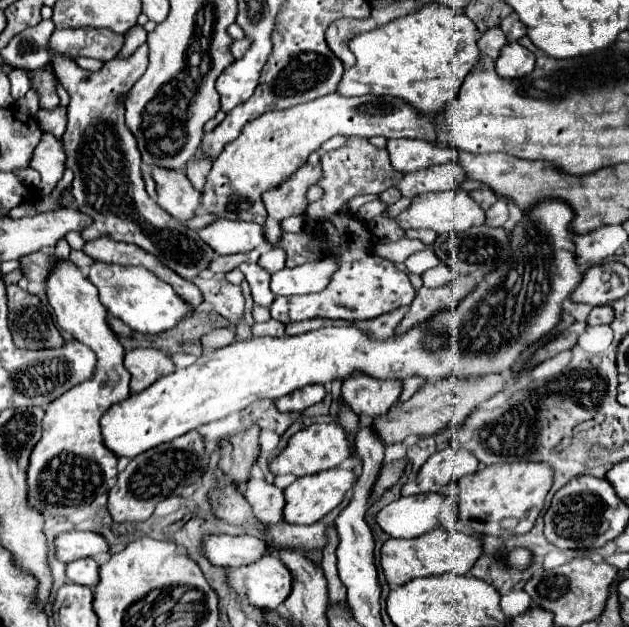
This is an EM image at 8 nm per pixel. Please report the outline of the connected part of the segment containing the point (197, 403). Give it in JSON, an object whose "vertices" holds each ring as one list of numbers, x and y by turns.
{"vertices":[[544,201,536,205,532,211,528,211,526,217,522,217,522,221,514,229,510,229,512,255,510,263,506,263,510,267,498,267,496,271,486,275,478,283,478,287,458,305,458,309,436,313,432,319,416,325,400,339,372,341,364,331,356,327,324,327,298,337,258,337,248,341,234,341,226,347,202,353,194,365,164,375,148,389,132,393,126,401,112,405,100,421,104,445,118,457,136,457,156,445,168,443,192,429,198,429,204,423,218,421,234,411,242,411,258,399,278,399,282,397,278,393,288,395,312,383,322,383,328,387,332,379,344,381,354,371,378,379,406,379,410,375,420,375,428,381,436,381,448,375,472,377,512,371,518,355,526,349,526,345,540,339,560,321,562,301,582,279,582,273,576,265,570,221,572,209,562,201]]}

